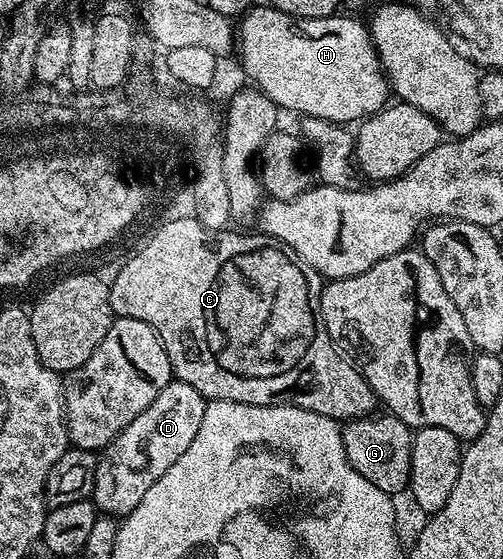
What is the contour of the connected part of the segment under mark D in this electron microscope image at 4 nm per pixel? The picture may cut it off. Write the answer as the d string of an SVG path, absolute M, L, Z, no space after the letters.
M171 380L162 391L158 391L158 399L133 419L110 444L99 454L98 471L94 475L94 491L90 498L101 514L108 514L123 519L142 503L142 498L167 469L190 447L194 435L198 435L198 426L202 423L202 415L206 415L208 402L202 394L194 391L190 383Z

